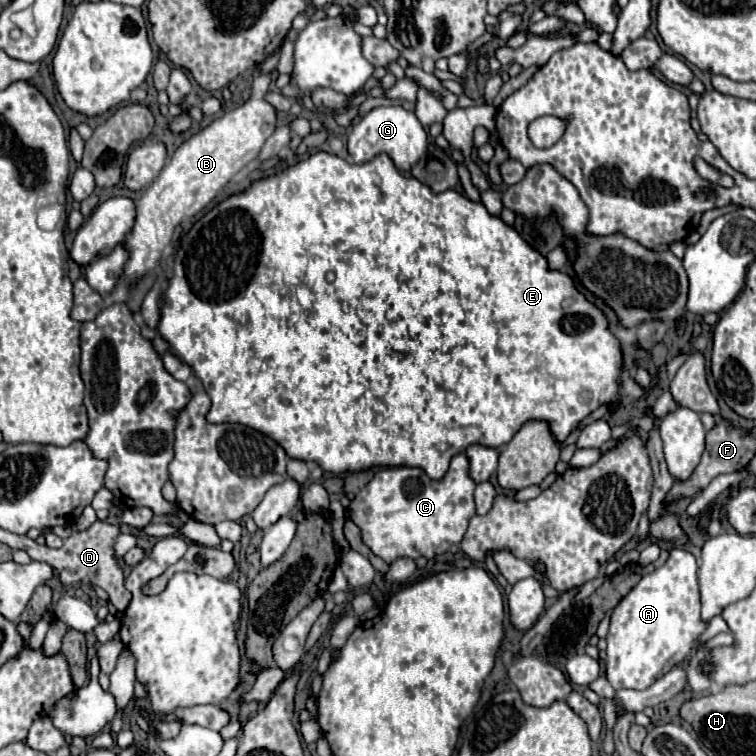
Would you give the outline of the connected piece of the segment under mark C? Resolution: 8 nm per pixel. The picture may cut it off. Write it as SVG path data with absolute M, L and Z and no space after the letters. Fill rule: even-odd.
M465 453L451 459L445 477L439 481L429 479L419 467L389 467L377 471L355 495L351 501L351 519L361 527L365 545L387 563L393 563L397 557L435 559L463 539L469 519L475 515L473 491L475 481L469 475Z

